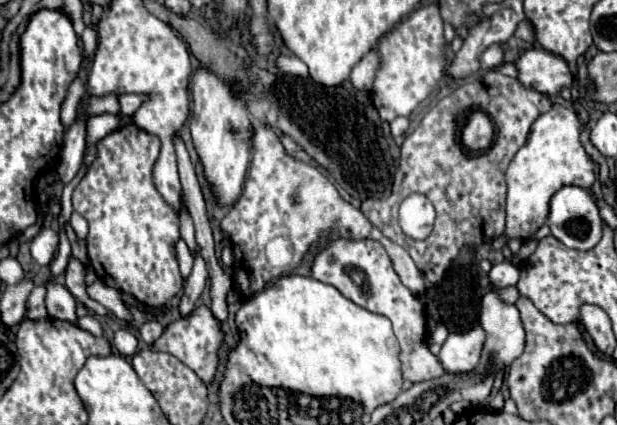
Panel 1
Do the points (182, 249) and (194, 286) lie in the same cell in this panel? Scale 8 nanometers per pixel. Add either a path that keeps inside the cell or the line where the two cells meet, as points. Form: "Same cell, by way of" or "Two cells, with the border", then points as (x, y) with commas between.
Two cells, with the border (184, 279), (187, 279), (187, 276), (189, 276), (189, 274), (191, 273), (194, 264), (194, 253)

